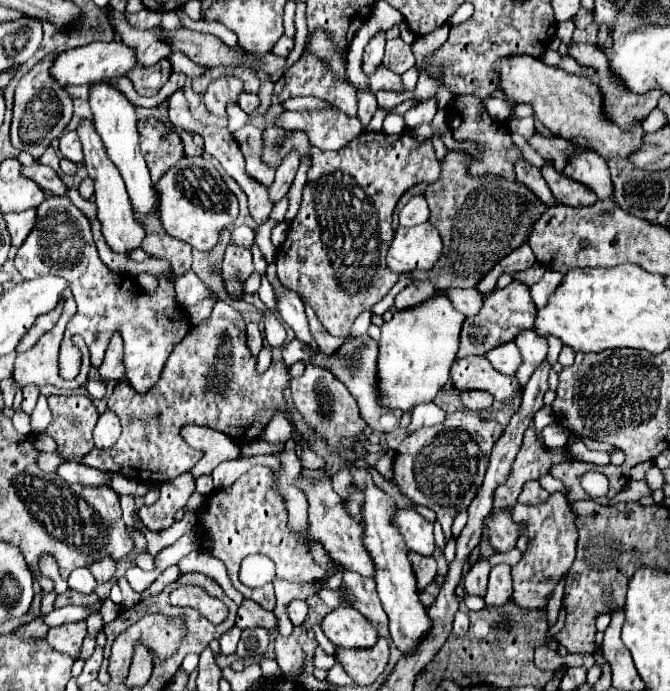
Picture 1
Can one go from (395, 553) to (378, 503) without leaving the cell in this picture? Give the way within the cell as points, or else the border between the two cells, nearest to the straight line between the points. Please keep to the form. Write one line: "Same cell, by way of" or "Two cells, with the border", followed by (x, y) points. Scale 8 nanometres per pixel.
Same cell, by way of (382, 528)

